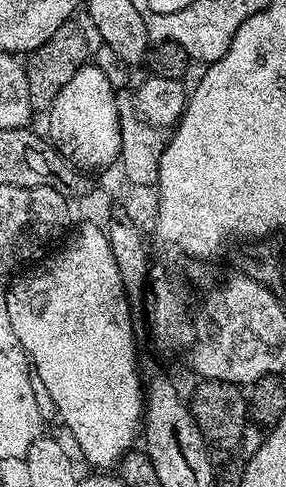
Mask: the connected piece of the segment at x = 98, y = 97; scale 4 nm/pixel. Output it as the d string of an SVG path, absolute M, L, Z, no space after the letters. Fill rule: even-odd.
M86 65L77 70L75 77L71 77L71 81L67 81L63 89L59 89L59 97L55 97L55 101L49 107L47 118L49 118L48 142L56 147L60 155L78 168L103 167L99 169L109 169L107 167L112 163L114 166L120 160L121 111L119 106L117 107L117 95L113 92L113 83L105 76L103 68Z

